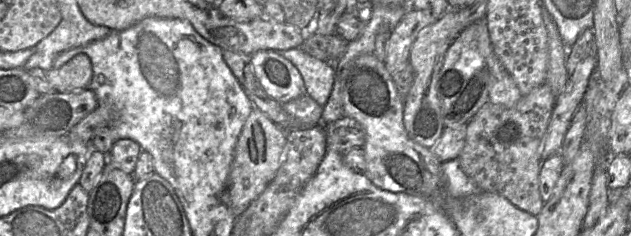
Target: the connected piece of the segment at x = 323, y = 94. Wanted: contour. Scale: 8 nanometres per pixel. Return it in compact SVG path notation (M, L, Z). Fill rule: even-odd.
M301 48L276 52L296 67L304 81L306 94L323 107L328 101L334 84L334 64L321 61Z

